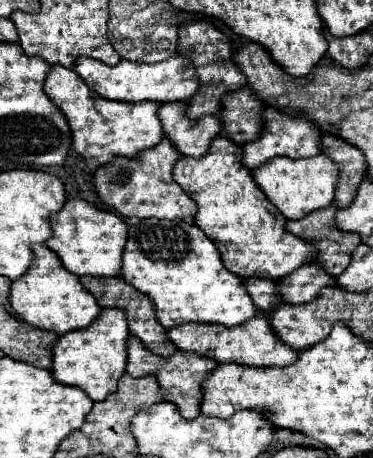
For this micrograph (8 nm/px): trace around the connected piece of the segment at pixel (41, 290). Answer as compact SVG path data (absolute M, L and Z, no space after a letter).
M35 244L35 260L29 274L21 276L11 286L11 306L13 310L31 326L41 330L53 330L57 334L67 334L73 330L87 328L101 314L101 306L95 296L83 288L81 280L61 266L59 256L45 244Z

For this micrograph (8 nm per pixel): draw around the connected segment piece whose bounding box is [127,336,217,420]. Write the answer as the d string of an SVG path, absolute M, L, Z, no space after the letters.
M137 336L129 338L129 360L127 360L127 372L131 376L145 376L145 374L155 374L161 390L165 392L165 400L173 402L181 408L181 414L187 420L193 420L199 416L199 408L201 408L201 398L203 398L203 380L209 376L209 372L213 372L213 368L217 368L217 362L211 358L205 358L201 354L195 352L183 352L177 350L173 356L169 358L161 358L155 356L153 352L149 352L141 340L137 340Z

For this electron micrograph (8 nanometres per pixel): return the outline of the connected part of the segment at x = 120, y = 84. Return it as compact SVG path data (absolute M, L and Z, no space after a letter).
M81 56L75 64L75 72L85 80L85 84L103 98L121 100L121 102L141 102L141 100L157 100L157 102L175 102L189 100L199 90L197 68L187 56L171 56L165 62L157 64L137 64L129 60L121 60L117 66L107 66L97 60L89 60Z

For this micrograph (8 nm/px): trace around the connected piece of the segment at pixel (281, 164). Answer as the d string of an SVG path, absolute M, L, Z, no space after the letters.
M317 154L313 158L301 158L301 160L289 160L287 156L279 156L269 160L265 166L253 170L253 178L267 194L271 204L275 204L277 210L287 220L299 220L305 214L333 202L339 172L337 172L337 164L329 160L329 156L325 154Z

